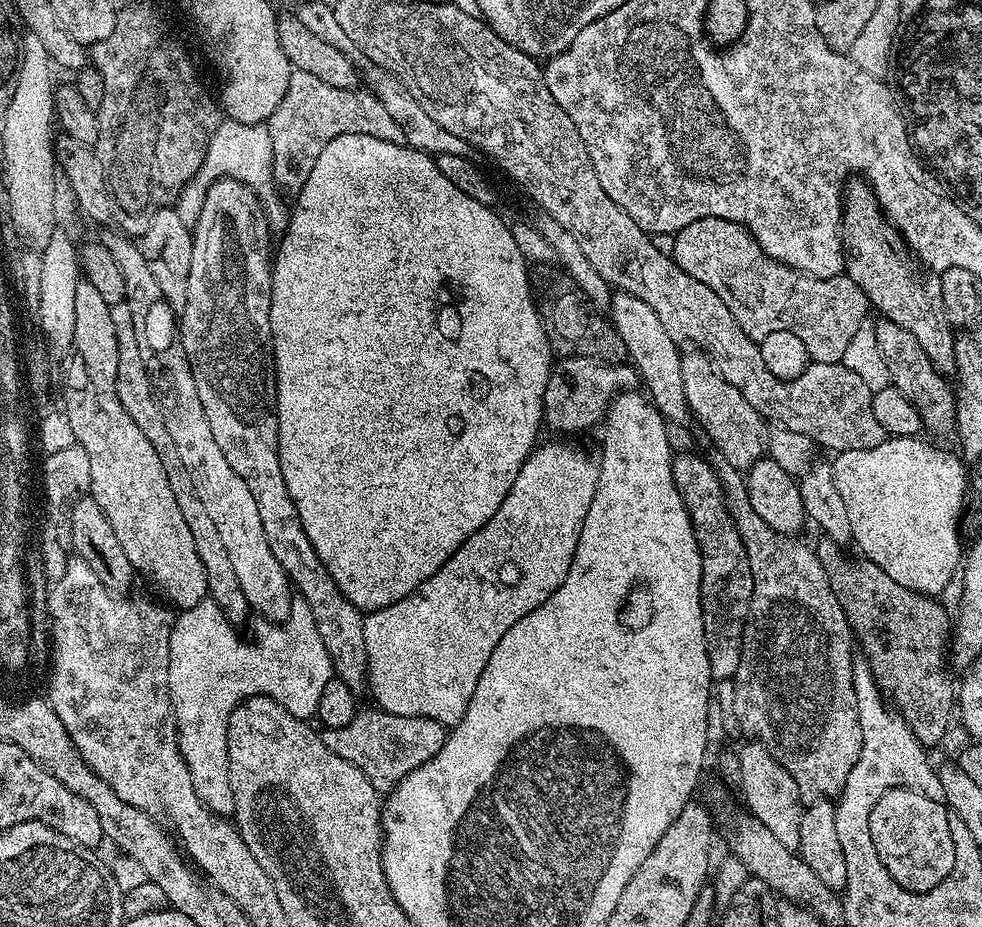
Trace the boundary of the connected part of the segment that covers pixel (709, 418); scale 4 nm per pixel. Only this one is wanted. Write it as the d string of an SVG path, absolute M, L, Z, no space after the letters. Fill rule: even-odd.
M685 351L681 355L681 368L683 389L688 407L695 419L700 419L705 434L712 439L712 444L716 447L715 451L724 456L726 462L730 462L730 466L741 470L751 468L766 452L765 417L761 416L758 410L754 410L754 406L750 406L750 402L746 402L746 398L742 398L742 394L738 394L738 390L734 390L734 386L730 386L730 382L726 382L726 378L722 378L722 374L716 369L707 352Z

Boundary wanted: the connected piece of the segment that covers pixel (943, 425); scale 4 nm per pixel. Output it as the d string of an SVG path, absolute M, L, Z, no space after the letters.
M881 319L879 323L875 325L876 341L888 364L891 383L915 406L925 429L929 428L936 436L944 436L947 432L955 433L956 398L949 381L932 365L930 358L926 356L926 350L922 350L918 338L914 338L910 330L904 330L893 320Z

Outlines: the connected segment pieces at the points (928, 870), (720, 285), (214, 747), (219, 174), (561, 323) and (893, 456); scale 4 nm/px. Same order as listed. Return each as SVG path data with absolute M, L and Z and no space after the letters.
M898 787L887 791L876 803L876 809L870 812L869 824L876 827L874 851L876 864L885 868L893 884L911 893L936 892L952 872L956 872L956 840L952 840L952 831L948 825L950 809L943 800L927 797L919 790Z
M713 216L695 219L694 222L684 226L680 232L675 233L673 240L670 255L679 269L715 290L724 299L746 336L756 343L764 341L767 335L776 333L778 330L790 329L799 333L802 342L806 343L809 359L813 363L841 363L850 339L867 319L866 312L870 310L868 299L862 293L861 287L847 274L834 278L816 279L792 267L786 267L785 264L766 255L748 228L740 223Z
M298 594L293 595L290 614L287 620L281 620L279 622L260 622L260 625L256 628L256 641L254 641L253 644L248 640L243 640L236 632L239 632L237 625L231 624L226 618L224 611L222 611L210 598L205 598L202 602L198 602L198 606L183 609L183 611L175 617L172 625L172 633L170 634L170 666L168 667L170 702L174 710L176 729L180 735L182 758L190 770L190 782L194 782L194 790L198 790L198 798L202 798L202 802L205 806L216 813L216 815L225 818L231 817L234 813L234 794L230 790L230 770L228 769L228 719L230 718L230 714L239 704L249 700L252 696L270 696L272 699L279 702L287 712L294 714L294 718L311 721L313 717L316 716L318 702L322 698L322 690L326 690L326 682L330 682L334 679L332 659L326 650L326 642L322 642L322 634L318 634L318 622L314 622L313 611L310 610L308 603Z
M225 119L218 126L218 130L214 130L202 166L196 171L192 181L180 191L180 197L174 205L178 218L182 218L188 228L195 228L198 214L202 214L206 189L216 180L222 179L242 182L259 194L273 233L280 234L287 229L290 208L287 203L284 205L283 198L279 196L281 193L278 191L278 185L272 179L272 147L270 134L264 124L243 124L237 120Z
M559 267L536 268L530 272L530 283L532 286L532 299L536 302L536 314L544 324L544 333L548 336L548 345L552 347L553 353L557 357L581 356L598 360L601 364L623 364L628 355L627 348L622 342L622 338L617 334L611 319L596 305L591 304L586 298L586 294L568 277L568 273Z
M889 435L870 450L835 453L831 461L832 477L850 518L855 547L860 547L867 559L886 570L898 586L936 598L951 582L952 575L955 572L957 575L962 564L960 536L962 513L966 507L966 468L960 465L959 455L951 456L920 439L916 436Z

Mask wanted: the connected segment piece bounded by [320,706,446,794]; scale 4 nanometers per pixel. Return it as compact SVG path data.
M375 706L369 708L369 712L357 711L356 716L346 726L324 728L320 732L320 737L322 742L326 742L326 746L330 746L330 750L334 750L334 754L338 754L338 758L346 758L346 762L358 766L358 770L362 770L362 774L370 778L370 786L374 786L377 792L387 794L395 788L398 782L402 782L402 778L406 778L406 774L418 770L418 766L422 766L434 754L438 754L438 750L442 750L446 739L446 728L434 718L399 716L382 712Z

